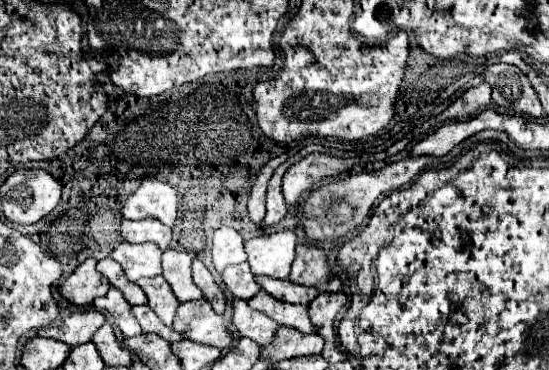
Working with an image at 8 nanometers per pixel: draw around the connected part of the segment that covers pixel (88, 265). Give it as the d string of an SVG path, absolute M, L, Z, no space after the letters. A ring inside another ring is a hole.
M86 259L60 285L58 291L68 303L78 307L88 307L96 297L106 295L108 289L110 289L110 283L106 283L106 277L96 269L96 259Z

